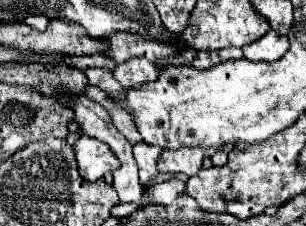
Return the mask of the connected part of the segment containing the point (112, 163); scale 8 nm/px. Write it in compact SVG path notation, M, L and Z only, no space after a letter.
M83 135L75 145L75 155L77 155L77 169L79 175L87 181L97 181L105 173L119 169L119 159L103 141L95 141L89 135Z

